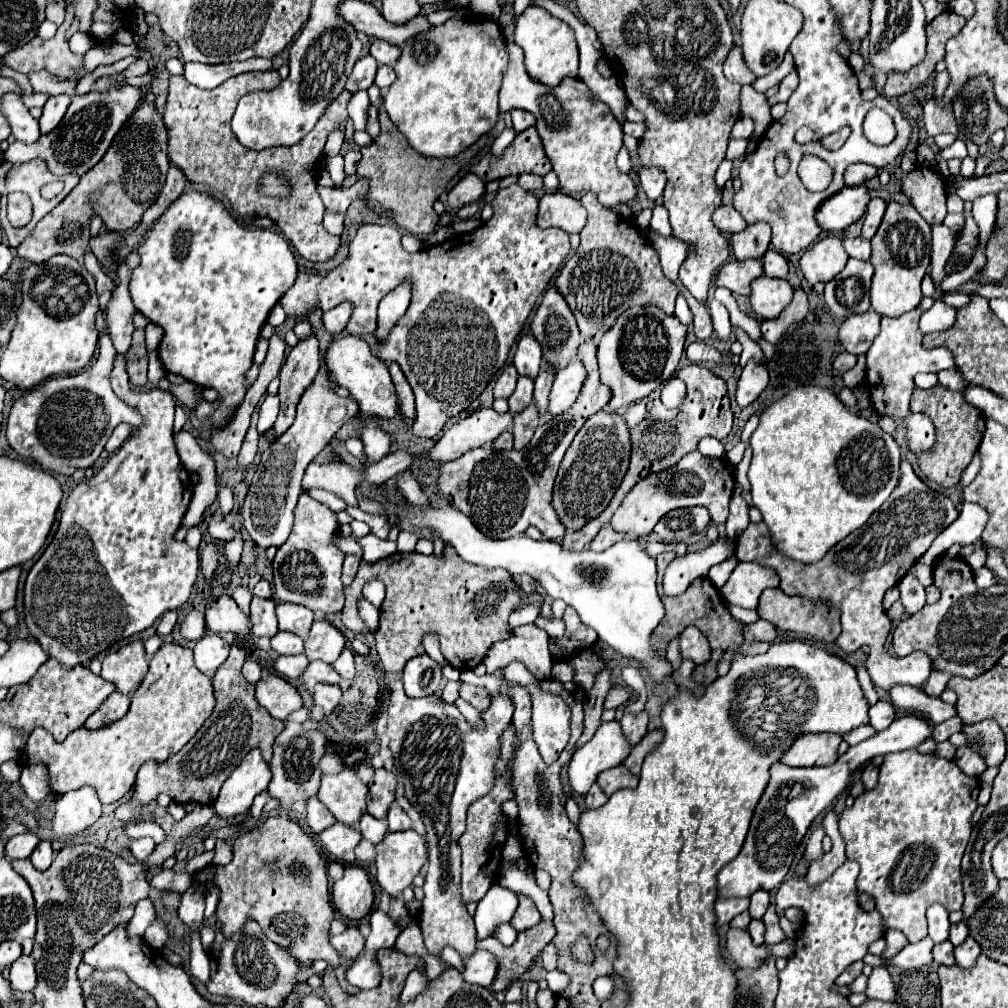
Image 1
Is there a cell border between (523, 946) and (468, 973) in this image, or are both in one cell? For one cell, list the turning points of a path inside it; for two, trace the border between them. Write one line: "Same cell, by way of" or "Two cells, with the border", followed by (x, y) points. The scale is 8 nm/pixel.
Two cells, with the border (477, 950), (489, 951), (496, 957), (498, 962), (497, 977), (488, 988)

